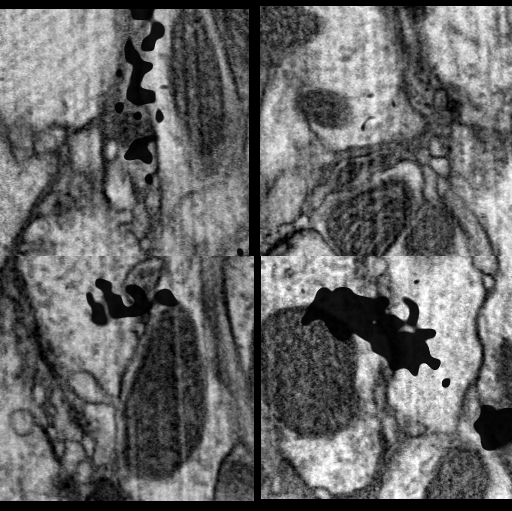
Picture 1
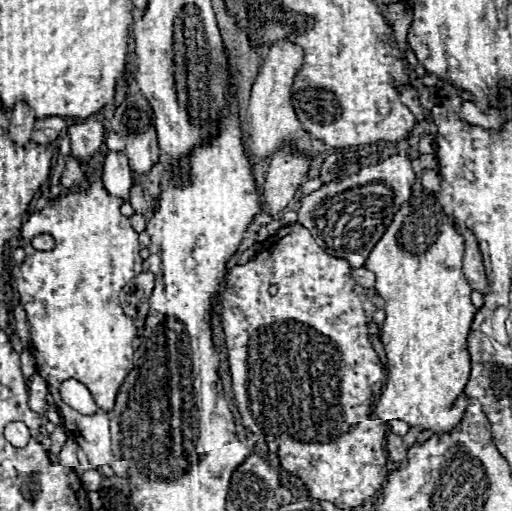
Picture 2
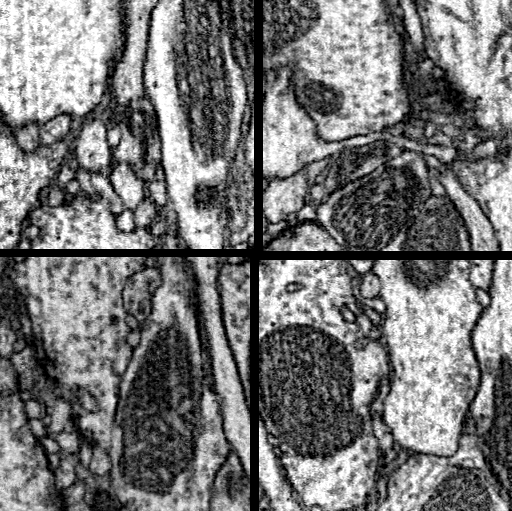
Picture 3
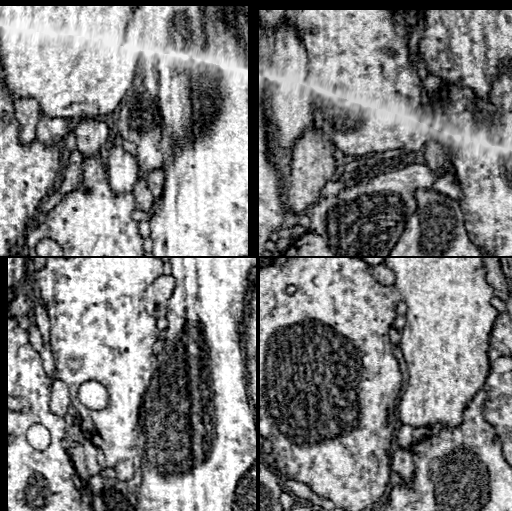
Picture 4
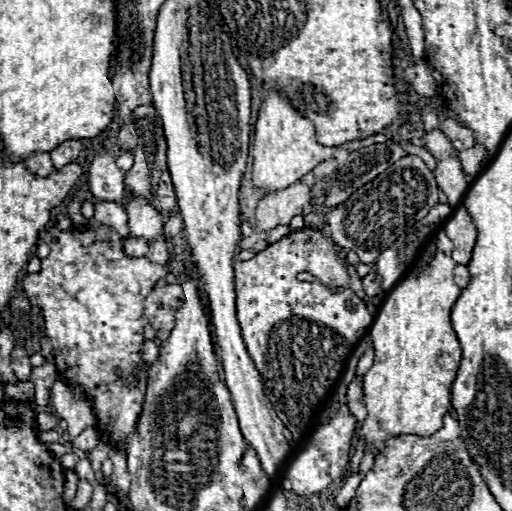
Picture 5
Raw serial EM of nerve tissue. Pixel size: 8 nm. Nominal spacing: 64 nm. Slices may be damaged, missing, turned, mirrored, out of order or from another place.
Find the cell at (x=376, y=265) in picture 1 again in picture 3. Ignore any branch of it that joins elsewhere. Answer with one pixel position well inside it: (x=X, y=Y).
(x=369, y=289)

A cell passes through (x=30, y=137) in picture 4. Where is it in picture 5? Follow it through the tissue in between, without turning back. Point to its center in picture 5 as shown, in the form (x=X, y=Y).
(x=40, y=164)

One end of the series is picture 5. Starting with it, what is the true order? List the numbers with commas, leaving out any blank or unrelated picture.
5, 3, 1, 2, 4

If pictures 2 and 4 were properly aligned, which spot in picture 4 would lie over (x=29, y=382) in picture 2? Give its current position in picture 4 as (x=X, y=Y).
(x=50, y=383)

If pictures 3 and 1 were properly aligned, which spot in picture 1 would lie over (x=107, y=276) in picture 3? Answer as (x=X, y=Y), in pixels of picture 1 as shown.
(x=111, y=265)

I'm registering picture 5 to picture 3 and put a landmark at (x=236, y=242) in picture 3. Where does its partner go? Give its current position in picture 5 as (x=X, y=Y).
(x=248, y=246)

